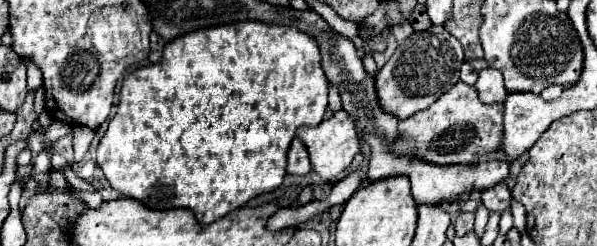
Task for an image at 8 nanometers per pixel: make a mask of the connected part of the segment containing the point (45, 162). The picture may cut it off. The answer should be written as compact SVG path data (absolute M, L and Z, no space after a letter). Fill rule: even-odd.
M43 150L33 158L33 170L26 177L27 179L33 178L35 175L40 173L47 173L51 167L50 155L48 151Z

